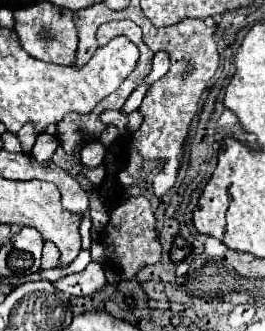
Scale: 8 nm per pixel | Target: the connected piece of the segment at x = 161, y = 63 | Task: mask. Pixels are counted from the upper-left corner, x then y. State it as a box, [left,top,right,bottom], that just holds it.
[143,51,169,83]

